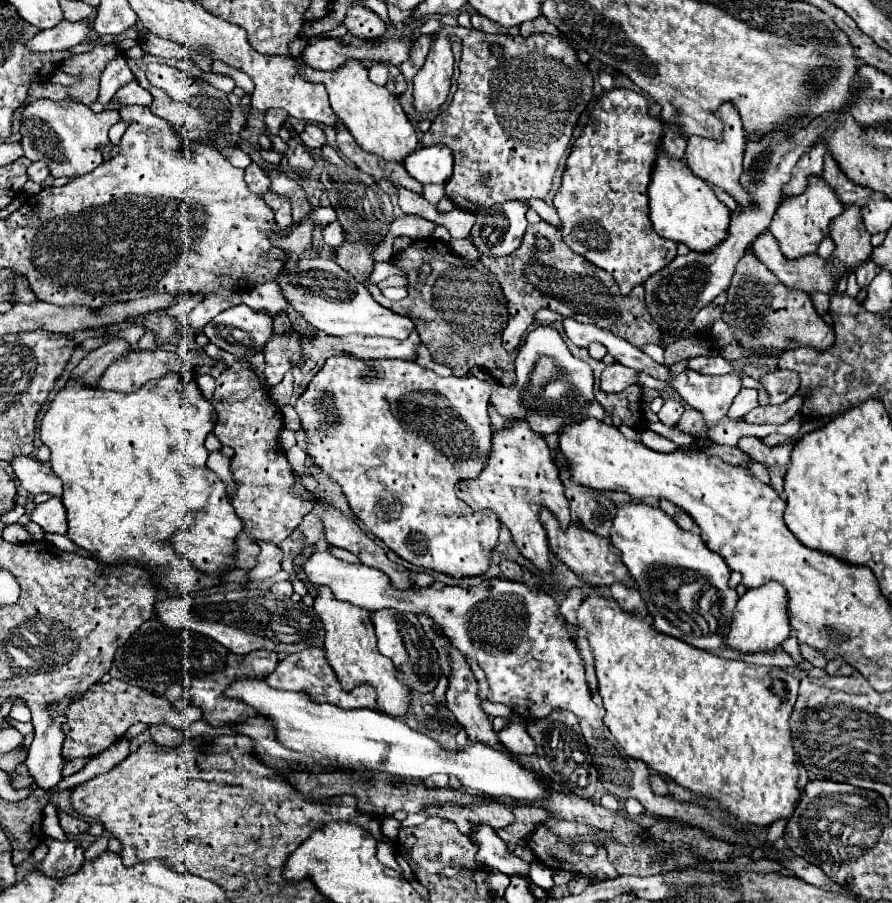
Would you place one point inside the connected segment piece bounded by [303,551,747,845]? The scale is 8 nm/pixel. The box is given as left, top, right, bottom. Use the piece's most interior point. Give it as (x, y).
(512, 635)

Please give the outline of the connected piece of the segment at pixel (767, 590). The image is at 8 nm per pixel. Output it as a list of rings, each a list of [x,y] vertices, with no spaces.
[[[767,583],[759,589],[749,589],[737,601],[725,645],[739,653],[775,653],[789,637],[789,633],[791,627],[787,619],[787,593],[779,583]]]

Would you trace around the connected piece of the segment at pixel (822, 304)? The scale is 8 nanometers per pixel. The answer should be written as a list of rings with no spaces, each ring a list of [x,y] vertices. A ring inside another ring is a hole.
[[[811,293],[809,295],[811,301],[813,301],[813,307],[817,311],[817,315],[825,315],[829,311],[829,295],[827,293]]]

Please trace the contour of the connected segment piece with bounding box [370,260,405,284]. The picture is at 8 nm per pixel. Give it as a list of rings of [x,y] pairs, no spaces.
[[[392,260],[377,262],[370,276],[370,282],[377,284],[378,281],[382,281],[392,275],[405,276],[405,273],[397,268]]]

